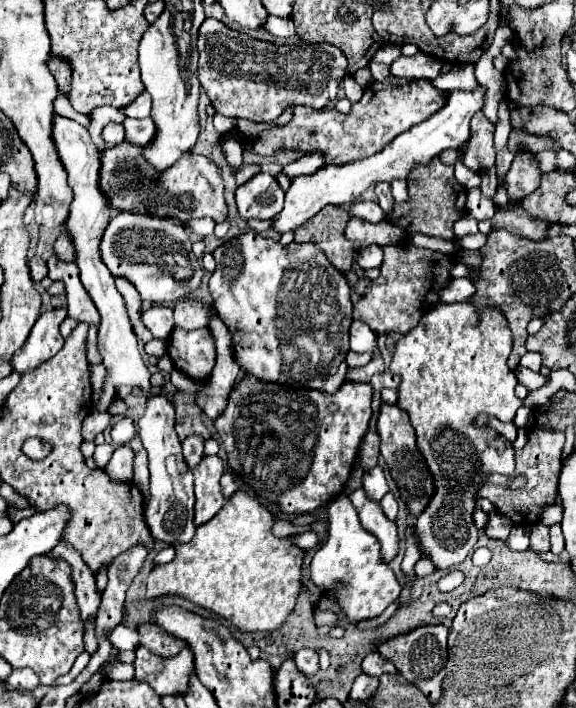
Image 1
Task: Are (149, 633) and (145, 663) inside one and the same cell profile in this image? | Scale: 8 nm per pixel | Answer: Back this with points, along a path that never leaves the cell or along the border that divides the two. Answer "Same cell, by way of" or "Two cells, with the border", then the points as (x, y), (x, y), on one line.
Two cells, with the border (140, 645), (145, 646), (152, 654), (157, 654), (158, 656), (163, 656), (164, 658), (176, 656), (176, 654), (179, 654), (184, 648), (188, 647)

